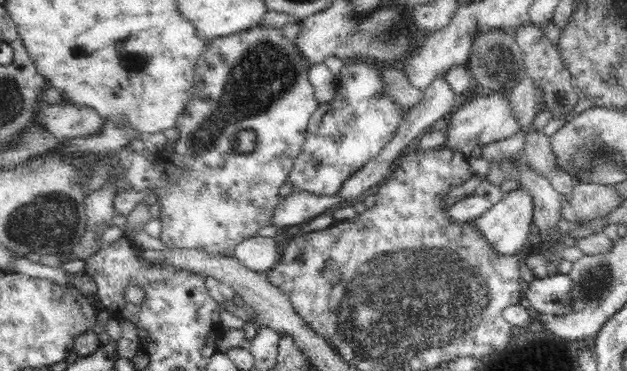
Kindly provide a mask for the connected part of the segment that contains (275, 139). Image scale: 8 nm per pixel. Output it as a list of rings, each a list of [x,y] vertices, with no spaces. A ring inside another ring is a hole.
[[[254,26],[248,29],[248,31],[214,39],[196,63],[196,69],[194,69],[194,76],[196,76],[194,95],[192,95],[190,103],[186,103],[186,107],[178,115],[176,125],[174,125],[179,130],[178,139],[175,141],[168,140],[165,149],[152,162],[144,158],[141,153],[134,152],[129,147],[118,153],[118,160],[124,164],[124,167],[122,167],[124,171],[122,172],[124,172],[124,176],[126,176],[128,184],[130,184],[130,189],[135,191],[153,189],[150,193],[159,197],[158,204],[162,207],[160,211],[162,233],[160,233],[159,238],[168,248],[201,250],[214,256],[233,258],[234,251],[240,243],[257,236],[260,229],[271,225],[274,209],[276,209],[278,202],[281,200],[279,189],[284,181],[288,179],[294,161],[296,161],[300,151],[302,151],[311,115],[320,104],[314,97],[314,86],[310,85],[310,78],[308,78],[309,68],[308,62],[304,62],[302,54],[298,52],[295,41],[288,41],[278,27],[267,29],[265,26]]]

